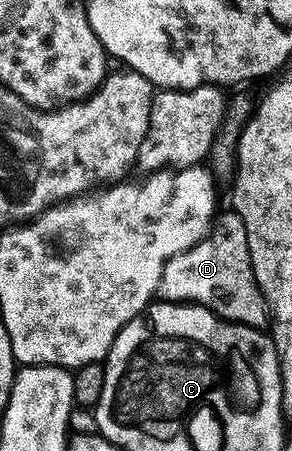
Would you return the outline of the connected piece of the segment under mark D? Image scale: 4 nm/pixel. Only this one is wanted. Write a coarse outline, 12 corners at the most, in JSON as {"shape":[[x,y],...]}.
{"shape":[[242,218],[164,265],[157,298],[232,323],[271,317]]}

